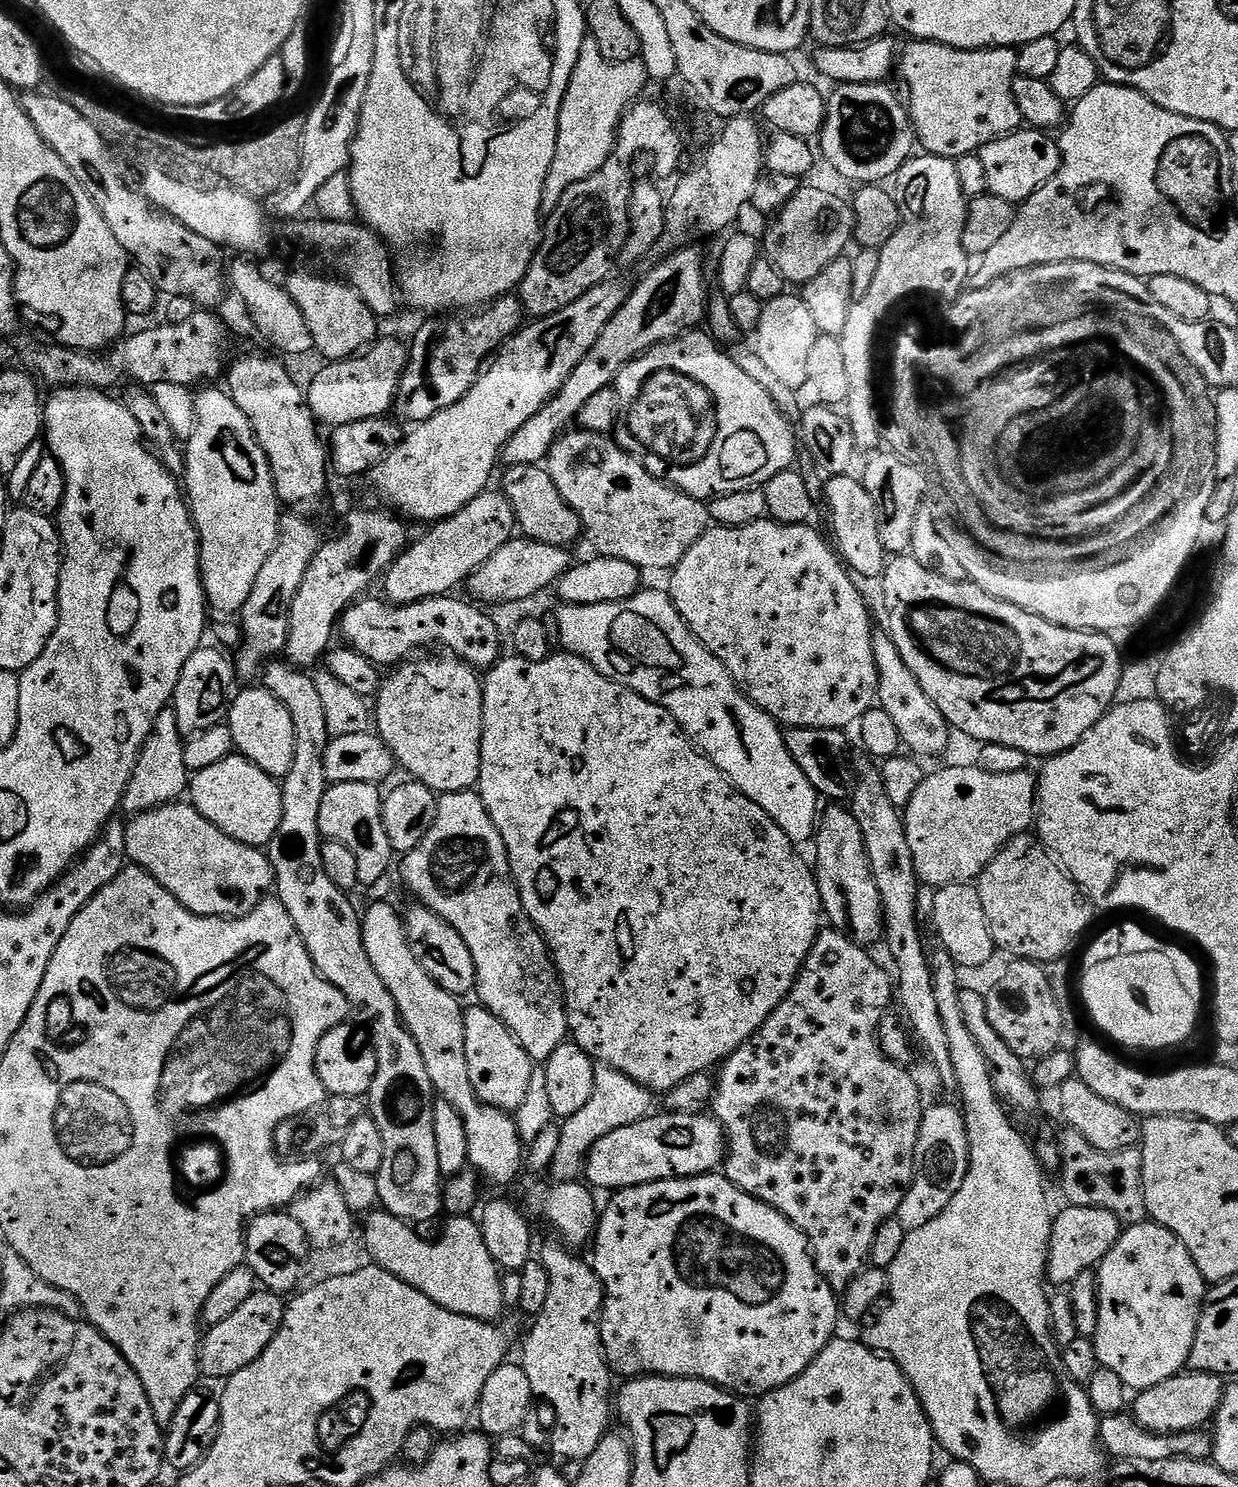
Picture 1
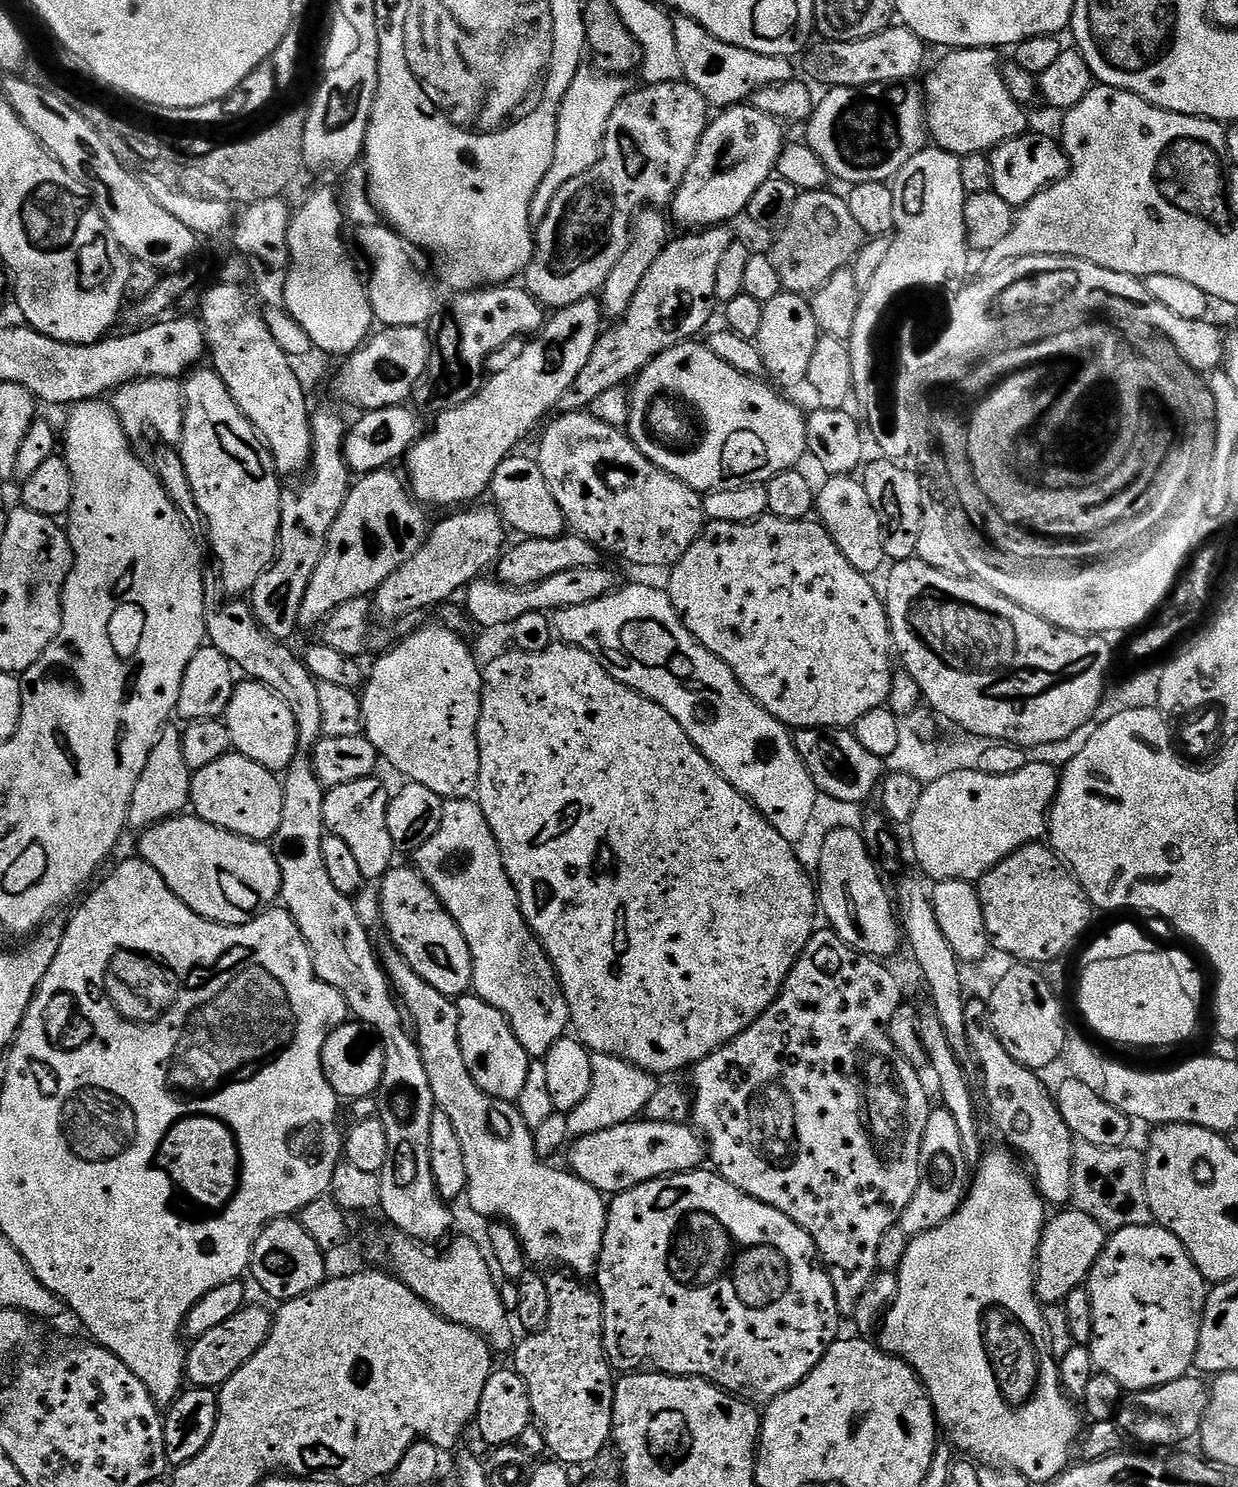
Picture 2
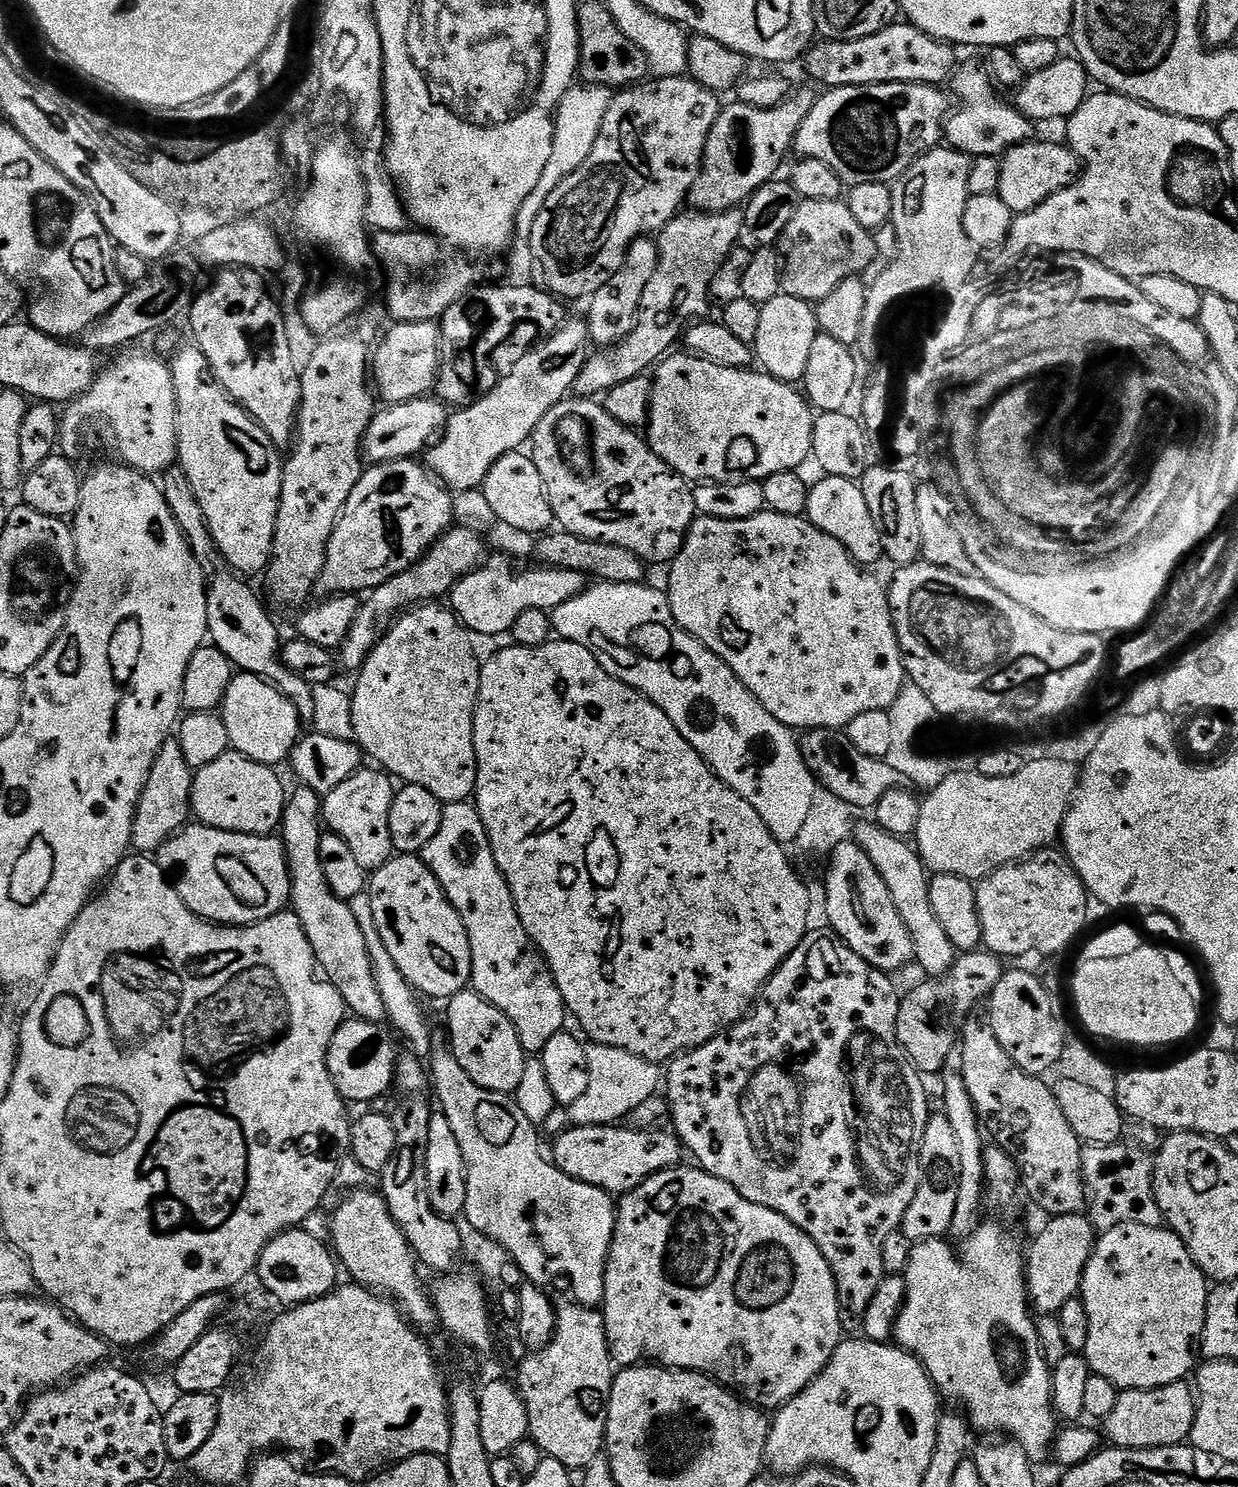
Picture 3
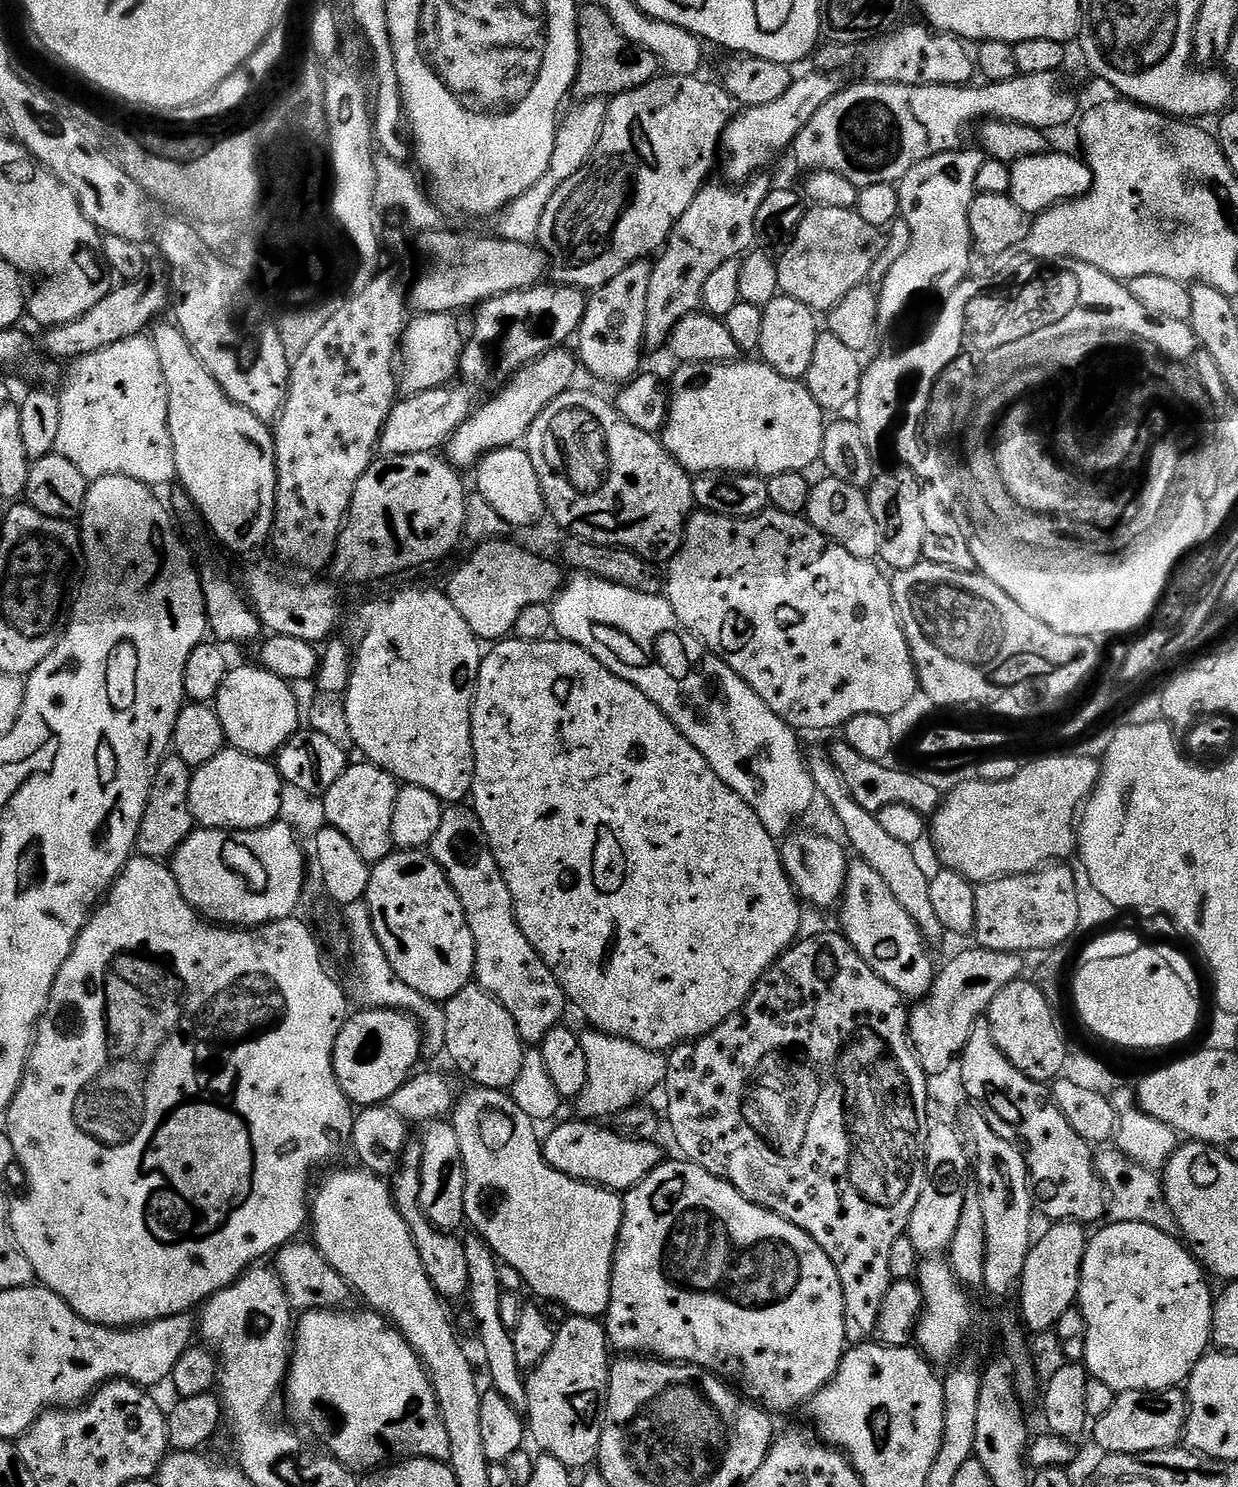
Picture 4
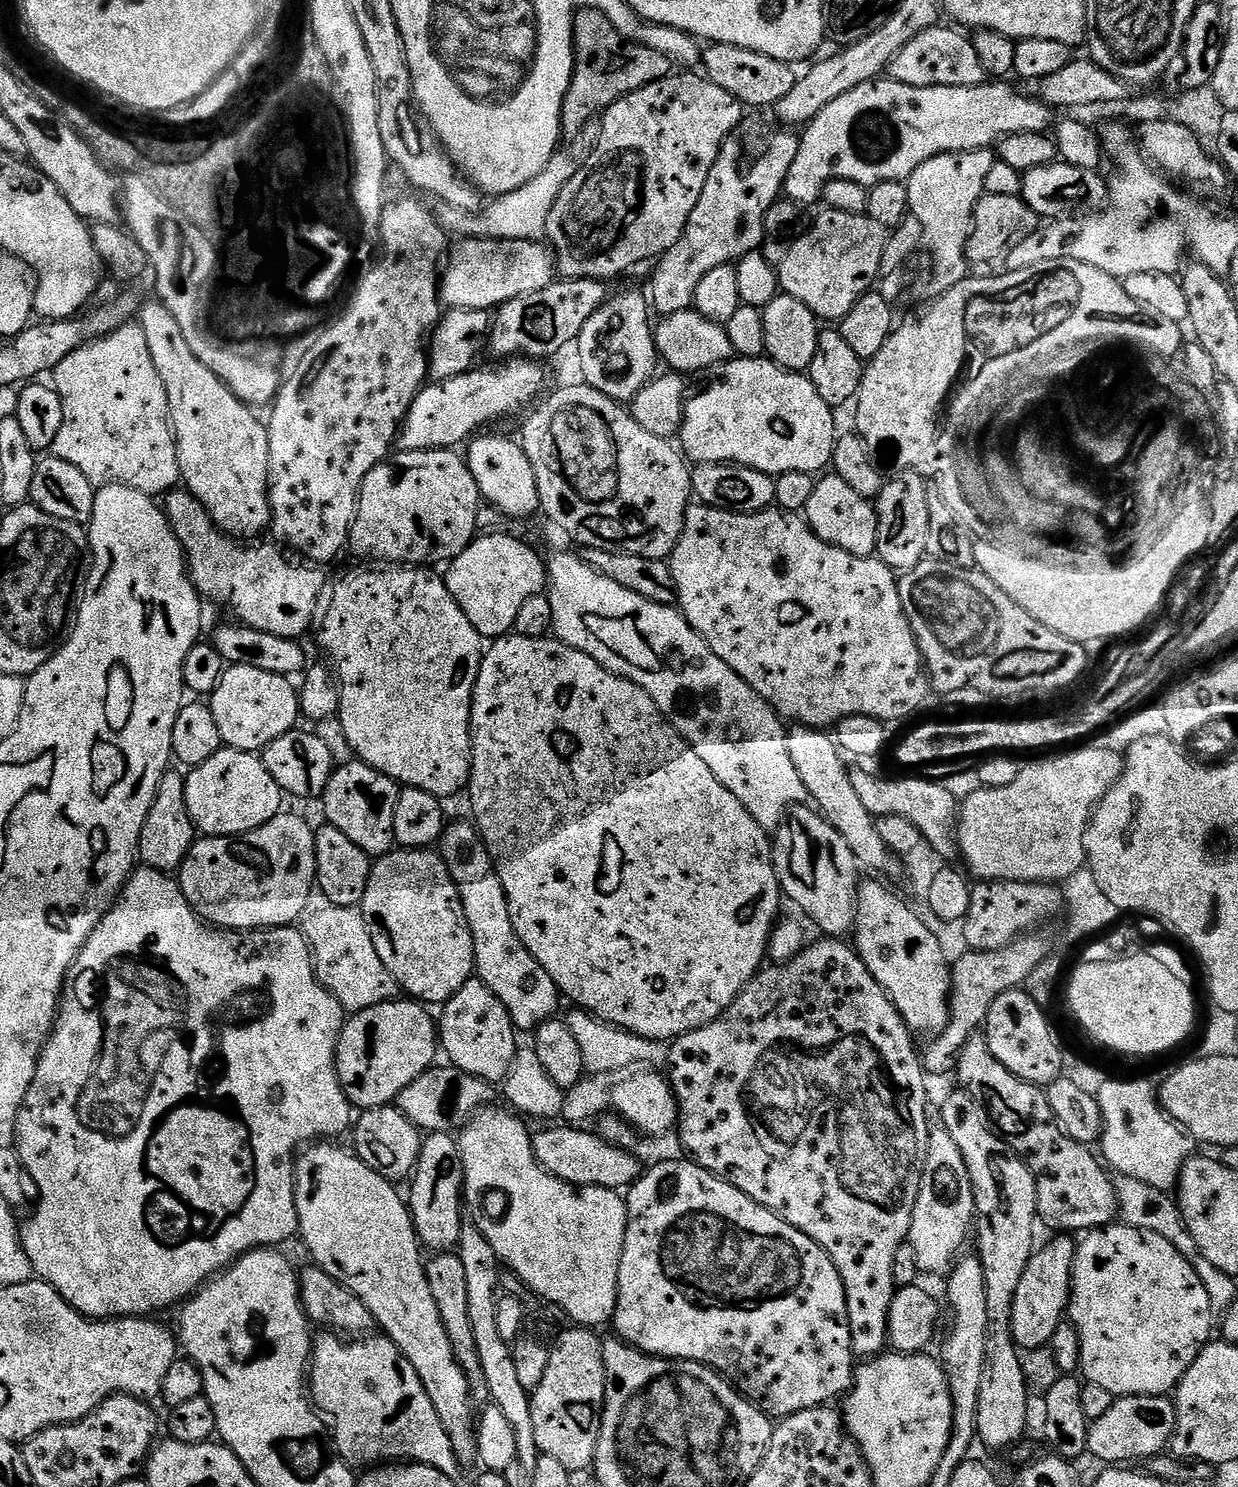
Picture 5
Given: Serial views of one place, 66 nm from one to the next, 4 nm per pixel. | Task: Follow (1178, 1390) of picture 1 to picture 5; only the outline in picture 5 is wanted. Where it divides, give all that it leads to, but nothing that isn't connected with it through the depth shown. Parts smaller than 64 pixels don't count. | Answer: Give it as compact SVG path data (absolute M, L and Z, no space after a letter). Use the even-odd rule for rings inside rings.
M1121 1396L1113 1399L1110 1410L1102 1414L1102 1418L1091 1421L1088 1425L1087 1455L1096 1460L1105 1460L1108 1466L1124 1466L1128 1460L1147 1461L1161 1455L1171 1445L1172 1435L1176 1429L1176 1406L1168 1396Z

